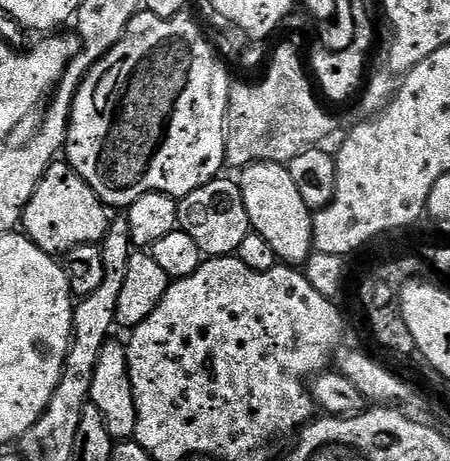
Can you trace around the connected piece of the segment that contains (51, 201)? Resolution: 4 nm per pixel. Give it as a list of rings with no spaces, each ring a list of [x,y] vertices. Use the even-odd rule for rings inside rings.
[[[56,160],[46,169],[32,200],[22,213],[21,229],[46,254],[65,256],[77,246],[92,246],[105,238],[112,218],[101,200],[65,160]]]

